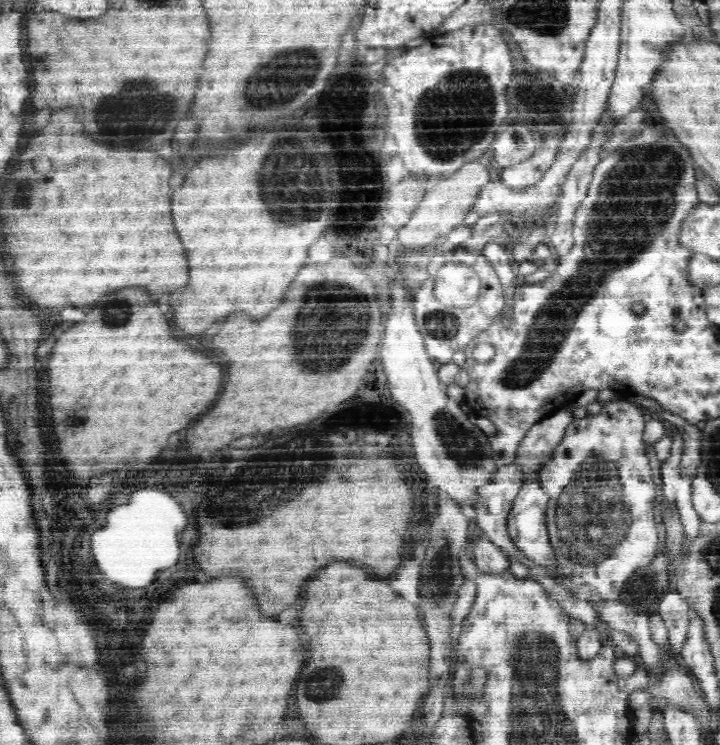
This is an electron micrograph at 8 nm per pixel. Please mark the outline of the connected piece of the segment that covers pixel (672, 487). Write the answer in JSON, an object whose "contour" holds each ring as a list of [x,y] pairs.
{"contour":[[[678,436],[673,440],[670,456],[661,463],[663,494],[669,502],[676,504],[684,525],[685,541],[692,542],[702,521],[692,502],[692,477],[684,475],[681,455],[682,438]]]}

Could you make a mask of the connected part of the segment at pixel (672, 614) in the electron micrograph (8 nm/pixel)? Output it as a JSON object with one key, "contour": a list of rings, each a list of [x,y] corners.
{"contour":[[[665,591],[656,604],[656,612],[659,612],[668,630],[667,648],[673,655],[678,655],[691,617],[688,596],[680,591]]]}

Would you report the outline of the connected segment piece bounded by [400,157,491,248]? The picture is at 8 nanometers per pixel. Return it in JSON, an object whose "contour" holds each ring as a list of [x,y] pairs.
{"contour":[[[480,157],[462,163],[454,172],[442,178],[442,182],[434,184],[432,190],[426,192],[424,200],[421,200],[414,210],[412,220],[406,224],[406,230],[400,230],[400,238],[410,248],[418,248],[437,242],[434,236],[448,234],[458,225],[464,222],[464,218],[474,211],[476,202],[484,190],[484,186],[490,184],[491,178],[488,166],[480,160]]]}

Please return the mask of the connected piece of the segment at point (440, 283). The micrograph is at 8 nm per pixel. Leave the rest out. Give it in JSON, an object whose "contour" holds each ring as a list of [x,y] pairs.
{"contour":[[[448,262],[440,268],[434,294],[446,306],[469,307],[478,294],[478,276],[466,264]]]}

